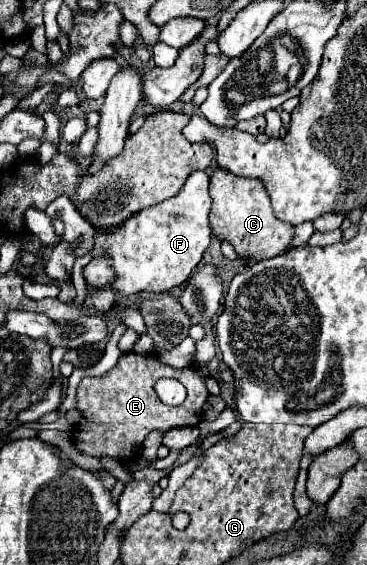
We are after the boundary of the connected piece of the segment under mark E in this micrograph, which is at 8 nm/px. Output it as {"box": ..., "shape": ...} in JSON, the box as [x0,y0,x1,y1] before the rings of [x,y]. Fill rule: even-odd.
{"box":[75,353,209,461],"shape":[[[123,353],[117,365],[105,373],[103,377],[85,377],[77,389],[77,409],[83,415],[81,429],[75,429],[75,445],[79,451],[89,453],[93,457],[109,455],[119,461],[137,459],[139,447],[143,439],[159,429],[169,431],[177,427],[195,427],[201,421],[203,403],[207,401],[209,391],[205,387],[205,379],[199,371],[189,365],[183,369],[173,369],[163,363],[155,353]],[[159,377],[175,377],[187,389],[187,399],[183,405],[171,407],[165,405],[153,389],[153,383]]]}

